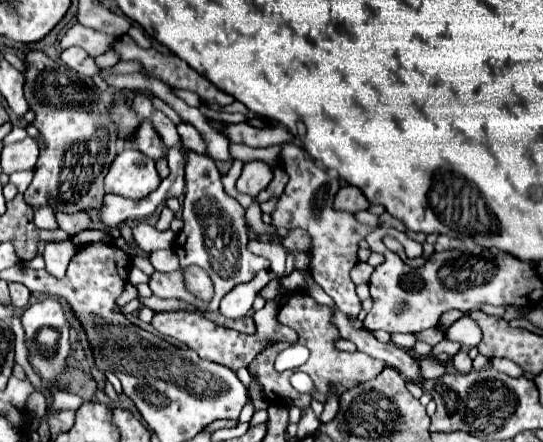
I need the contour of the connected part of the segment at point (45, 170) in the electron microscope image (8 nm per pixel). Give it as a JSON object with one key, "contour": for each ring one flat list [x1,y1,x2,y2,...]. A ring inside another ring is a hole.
{"contour":[[29,51,25,57,25,65,27,65,25,95,29,101,29,109,35,111,33,125,39,127,39,133,41,133,41,137,37,139,41,155,35,165,35,177,29,185,29,189,25,191,27,203,33,209,47,205,47,193,51,193,59,201,59,205,65,213,99,209,99,203,103,201,103,195,105,195,103,179,117,155,117,127,109,117,107,105,101,99,101,93,91,89,73,69,51,61,41,51]]}

